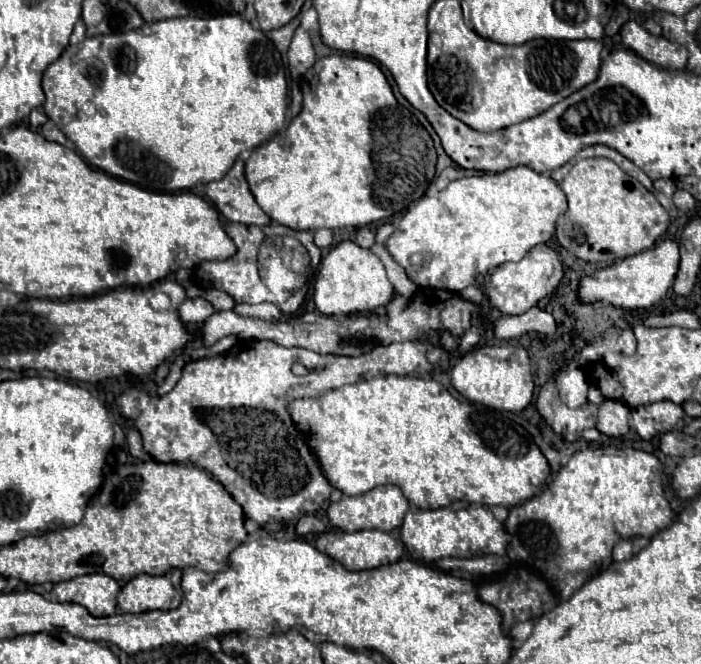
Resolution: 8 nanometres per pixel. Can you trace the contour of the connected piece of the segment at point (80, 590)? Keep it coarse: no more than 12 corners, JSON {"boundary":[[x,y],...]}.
{"boundary":[[106,574],[52,588],[52,602],[74,602],[92,616],[116,612],[120,584]]}

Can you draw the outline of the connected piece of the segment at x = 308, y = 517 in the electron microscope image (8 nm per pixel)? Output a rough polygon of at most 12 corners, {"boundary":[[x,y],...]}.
{"boundary":[[306,514],[296,524],[300,537],[324,532],[325,525],[316,514]]}

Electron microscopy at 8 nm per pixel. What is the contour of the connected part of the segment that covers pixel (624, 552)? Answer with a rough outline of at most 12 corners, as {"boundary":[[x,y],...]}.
{"boundary":[[618,540],[612,558],[628,560],[632,556],[632,542]]}

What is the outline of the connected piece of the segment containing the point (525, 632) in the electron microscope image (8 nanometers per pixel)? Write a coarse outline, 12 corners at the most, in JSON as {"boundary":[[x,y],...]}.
{"boundary":[[518,622],[508,632],[514,640],[512,646],[518,648],[526,636],[532,632],[532,622]]}

